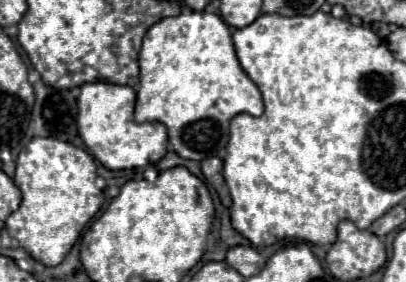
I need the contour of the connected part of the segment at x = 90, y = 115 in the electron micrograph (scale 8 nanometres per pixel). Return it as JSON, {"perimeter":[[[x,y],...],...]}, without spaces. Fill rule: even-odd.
{"perimeter":[[[91,82],[81,86],[81,94],[77,100],[77,130],[87,150],[107,168],[107,170],[127,170],[127,168],[143,168],[147,164],[155,164],[167,152],[167,128],[161,122],[143,122],[137,124],[133,120],[135,106],[135,90],[131,86],[111,84],[111,82]]]}

